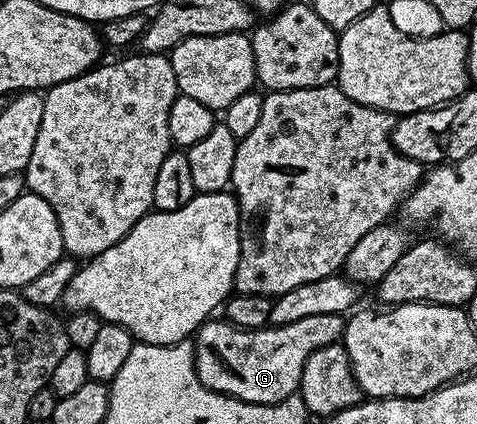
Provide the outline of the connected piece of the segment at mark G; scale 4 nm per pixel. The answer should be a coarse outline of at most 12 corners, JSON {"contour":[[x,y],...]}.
{"contour":[[315,314],[244,330],[211,318],[193,337],[208,390],[253,404],[298,392],[308,354],[346,320]]}

